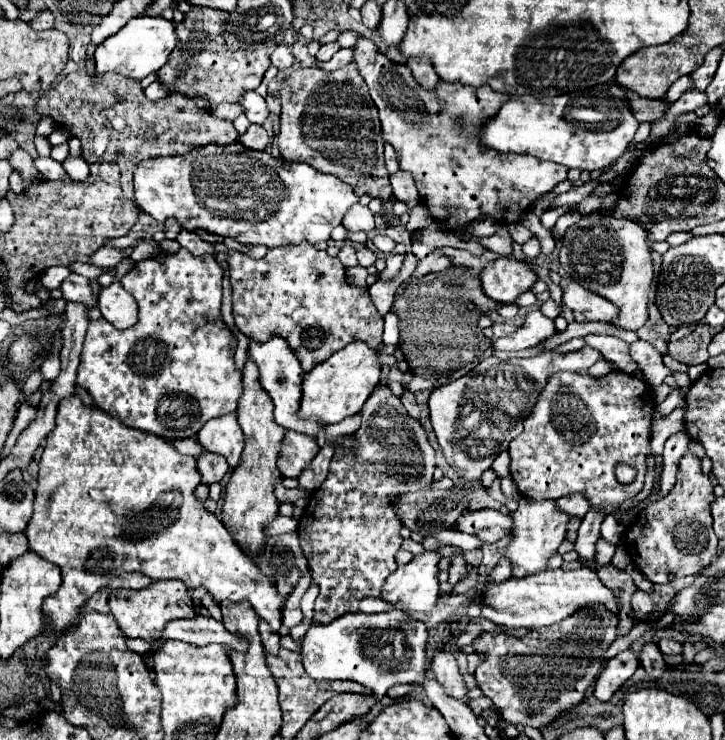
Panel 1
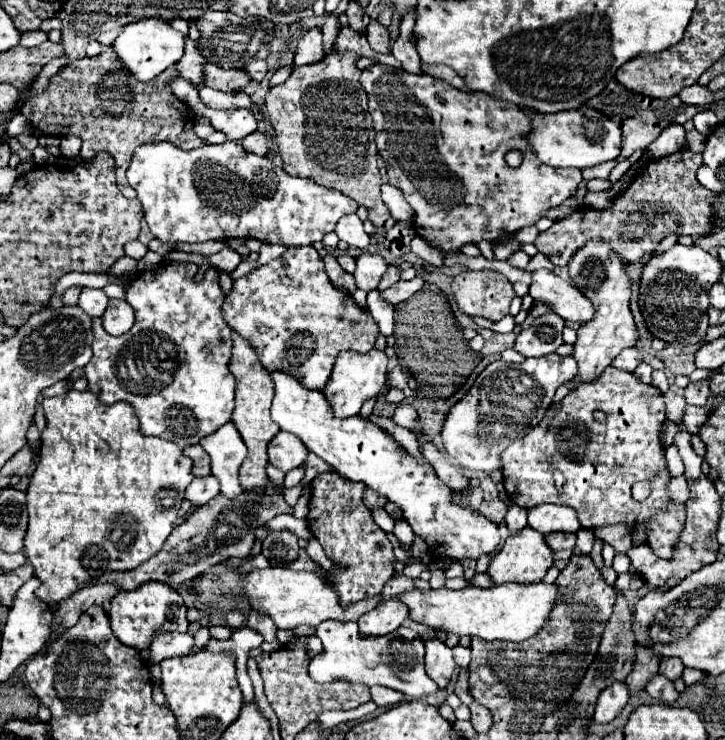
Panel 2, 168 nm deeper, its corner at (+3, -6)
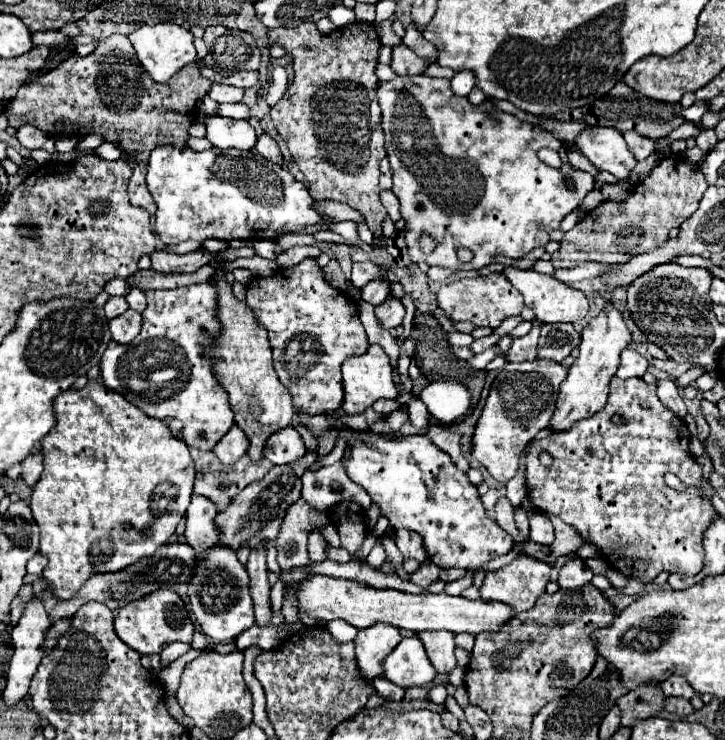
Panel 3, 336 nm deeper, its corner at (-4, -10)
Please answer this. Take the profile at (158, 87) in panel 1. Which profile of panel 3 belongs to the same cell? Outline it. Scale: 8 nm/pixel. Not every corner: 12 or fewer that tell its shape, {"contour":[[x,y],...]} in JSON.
{"contour":[[208,95],[198,111],[208,113],[206,139],[216,149],[252,151],[254,127],[244,119],[218,117]]}

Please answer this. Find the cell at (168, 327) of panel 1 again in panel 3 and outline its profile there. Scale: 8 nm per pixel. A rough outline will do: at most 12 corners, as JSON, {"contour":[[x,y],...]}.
{"contour":[[212,283],[144,291],[102,383],[210,451],[234,425]]}

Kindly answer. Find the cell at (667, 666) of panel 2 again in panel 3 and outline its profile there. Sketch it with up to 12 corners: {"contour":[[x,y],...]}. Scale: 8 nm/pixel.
{"contour":[[680,675],[660,685],[664,697],[692,699],[694,689]]}

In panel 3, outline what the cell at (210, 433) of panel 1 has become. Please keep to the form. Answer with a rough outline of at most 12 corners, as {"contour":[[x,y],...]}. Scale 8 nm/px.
{"contour":[[236,425],[212,451],[222,463],[234,463],[248,449]]}

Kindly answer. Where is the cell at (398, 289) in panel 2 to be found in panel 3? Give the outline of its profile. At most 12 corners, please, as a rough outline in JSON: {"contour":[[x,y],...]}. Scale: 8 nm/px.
{"contour":[[388,299],[374,309],[384,329],[402,325],[404,305]]}

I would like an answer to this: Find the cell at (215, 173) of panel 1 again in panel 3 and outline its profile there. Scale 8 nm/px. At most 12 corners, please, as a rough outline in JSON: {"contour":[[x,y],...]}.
{"contour":[[158,147],[166,245],[322,223],[304,183],[238,149]]}

